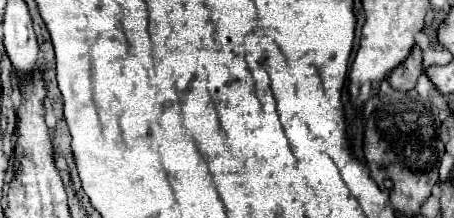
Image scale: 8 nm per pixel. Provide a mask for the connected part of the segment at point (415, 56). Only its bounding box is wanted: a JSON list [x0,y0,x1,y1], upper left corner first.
[387,46,423,92]

